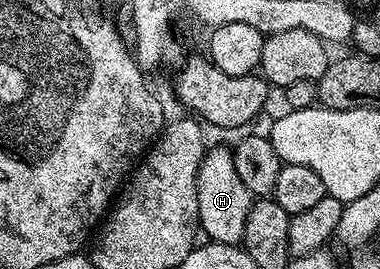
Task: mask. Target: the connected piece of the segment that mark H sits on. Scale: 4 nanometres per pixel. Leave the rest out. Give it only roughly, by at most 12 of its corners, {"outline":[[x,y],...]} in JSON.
{"outline":[[229,147],[198,167],[198,222],[241,245],[251,205]]}

